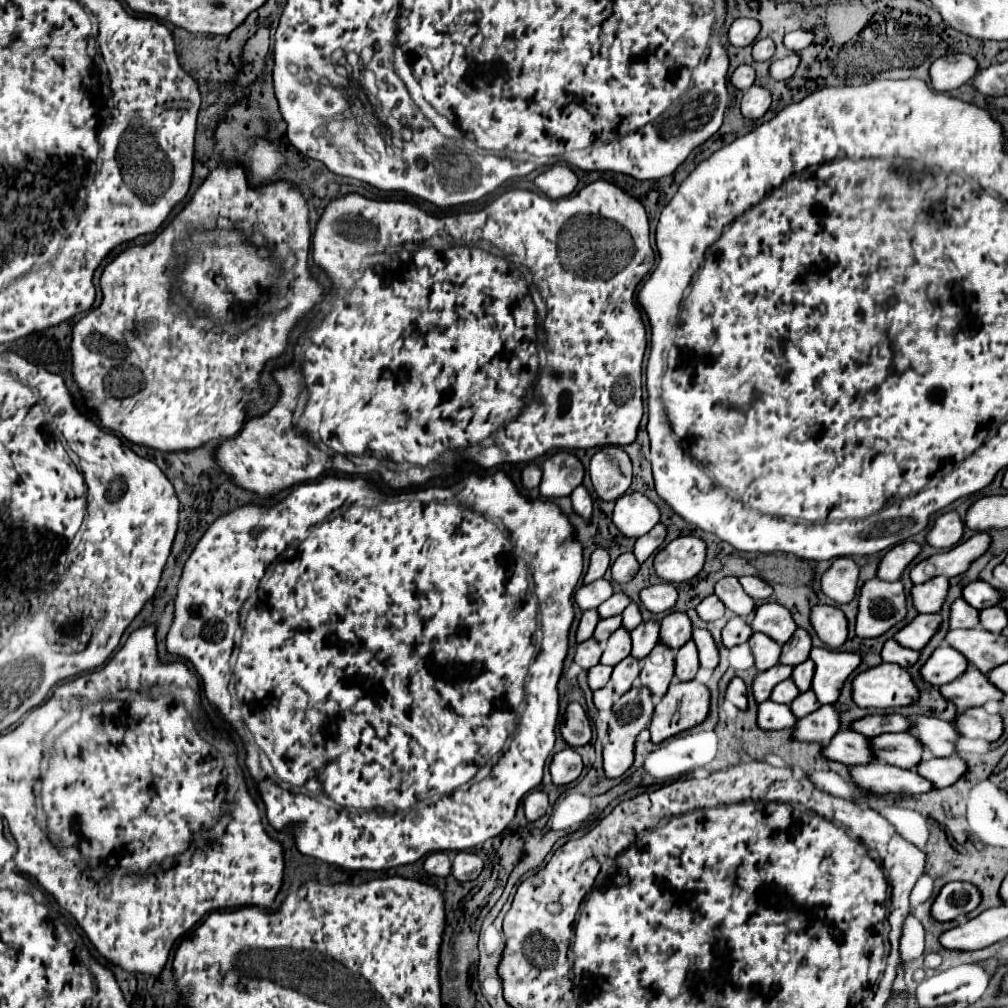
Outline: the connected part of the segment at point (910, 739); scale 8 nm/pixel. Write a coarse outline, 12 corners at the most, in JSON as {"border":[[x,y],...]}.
{"border":[[911,733],[873,737],[879,761],[917,769],[923,745]]}

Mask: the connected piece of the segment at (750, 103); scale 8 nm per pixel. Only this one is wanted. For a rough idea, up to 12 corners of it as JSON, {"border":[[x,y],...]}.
{"border":[[751,85],[741,99],[747,119],[761,119],[771,105],[765,87]]}

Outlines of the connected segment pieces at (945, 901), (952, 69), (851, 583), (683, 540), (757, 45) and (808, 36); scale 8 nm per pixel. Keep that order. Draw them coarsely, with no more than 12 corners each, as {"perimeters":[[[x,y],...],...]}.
{"perimeters":[[[953,881],[939,891],[931,915],[953,921],[971,913],[981,893],[965,881]],[[967,53],[939,57],[931,65],[937,91],[953,91],[977,73]],[[853,559],[833,561],[821,589],[835,603],[857,595],[859,567]],[[679,537],[655,555],[663,581],[693,579],[705,563],[699,537]],[[771,39],[753,43],[753,59],[767,61],[775,53]],[[811,29],[791,31],[785,47],[799,53],[815,39]]]}

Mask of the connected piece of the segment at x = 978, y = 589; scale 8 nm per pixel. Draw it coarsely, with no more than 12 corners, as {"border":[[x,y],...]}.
{"border":[[987,581],[969,583],[963,599],[975,607],[993,607],[1003,591]]}

